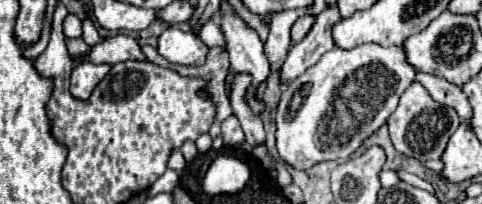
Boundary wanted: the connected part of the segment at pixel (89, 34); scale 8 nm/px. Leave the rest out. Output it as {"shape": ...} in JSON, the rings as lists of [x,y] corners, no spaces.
{"shape":[[[86,17],[82,23],[84,23],[84,33],[82,33],[82,39],[84,39],[88,45],[96,45],[98,41],[102,41],[102,37],[98,35],[98,31],[96,31],[94,23],[90,23],[90,17]]]}

